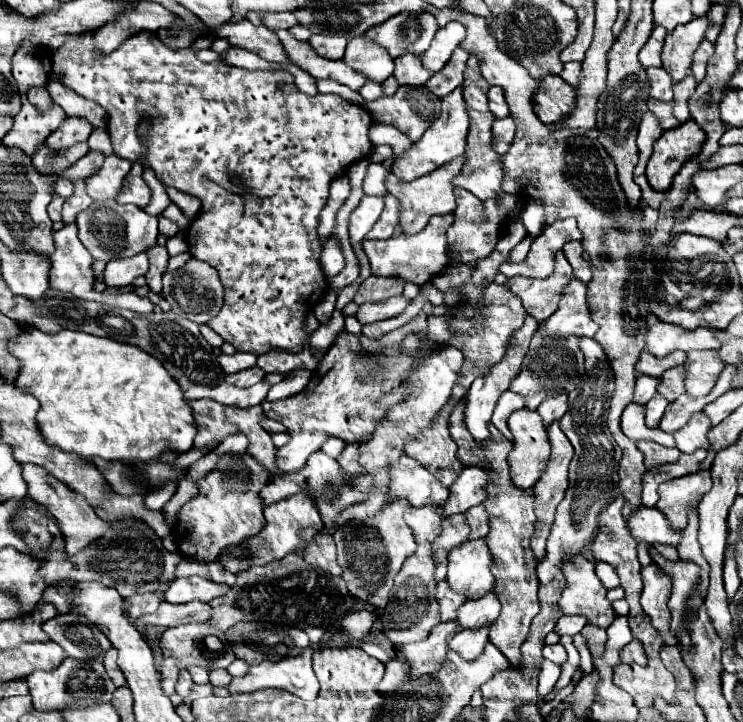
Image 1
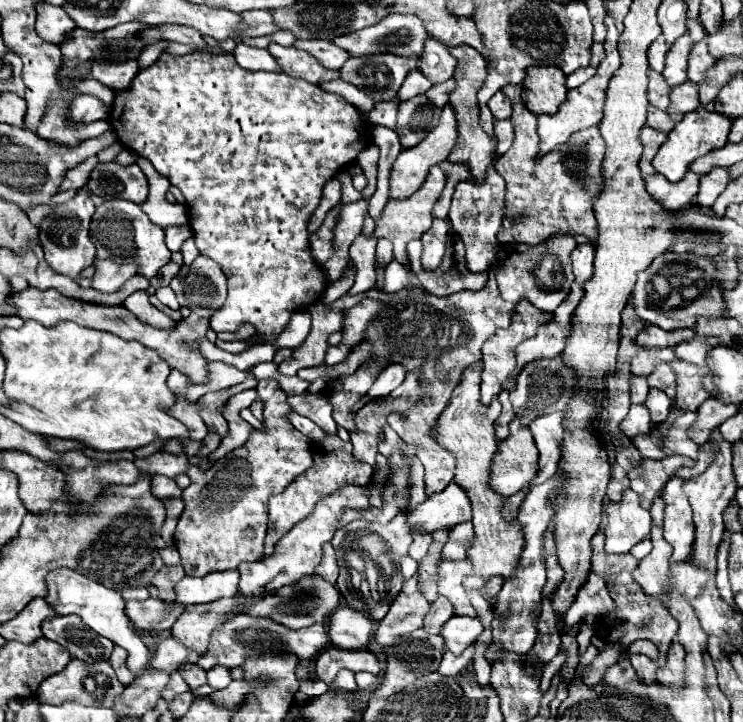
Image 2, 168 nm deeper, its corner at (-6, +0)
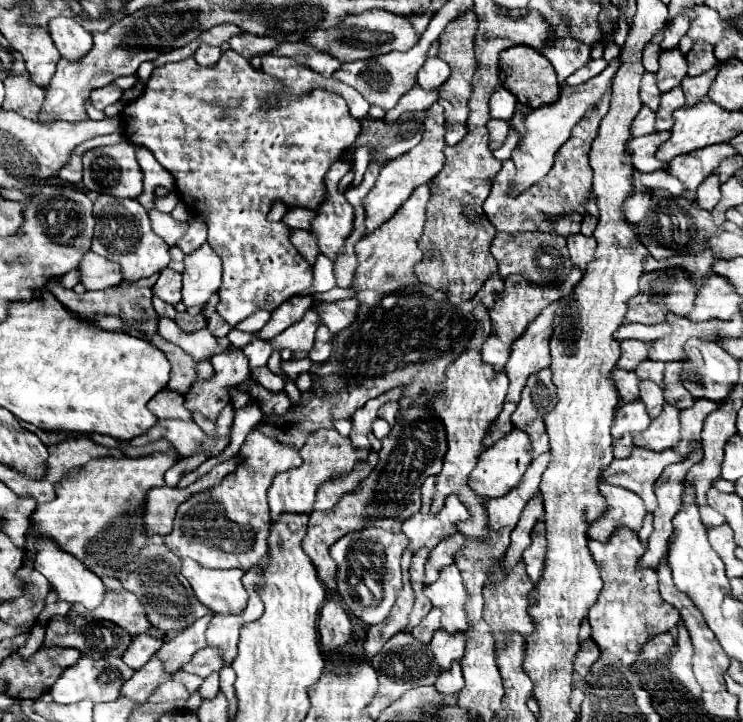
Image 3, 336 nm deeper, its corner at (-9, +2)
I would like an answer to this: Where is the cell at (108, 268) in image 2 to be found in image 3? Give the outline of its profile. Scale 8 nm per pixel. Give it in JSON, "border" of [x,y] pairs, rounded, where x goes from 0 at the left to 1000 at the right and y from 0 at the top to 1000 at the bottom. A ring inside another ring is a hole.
{"border":[[[117,349],[106,371],[112,377],[109,391],[117,402],[141,402],[166,391],[166,377],[160,366],[152,366],[149,360],[128,349]]]}

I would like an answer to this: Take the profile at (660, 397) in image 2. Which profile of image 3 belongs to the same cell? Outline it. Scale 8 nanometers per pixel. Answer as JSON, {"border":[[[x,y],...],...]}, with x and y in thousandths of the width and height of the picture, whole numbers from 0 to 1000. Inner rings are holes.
{"border":[[[863,526],[860,537],[863,537],[863,554],[868,557],[873,576],[876,576],[876,579],[887,576],[887,568],[890,568],[892,560],[895,560],[895,554],[892,554],[892,537],[887,537],[887,535],[884,535],[882,529],[876,529],[876,526]]]}

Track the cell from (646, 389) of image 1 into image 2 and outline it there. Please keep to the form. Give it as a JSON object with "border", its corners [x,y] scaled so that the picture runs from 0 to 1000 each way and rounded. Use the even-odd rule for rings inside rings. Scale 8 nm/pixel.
{"border":[[[851,521],[848,524],[848,557],[851,560],[867,560],[872,548],[872,529],[864,521]]]}

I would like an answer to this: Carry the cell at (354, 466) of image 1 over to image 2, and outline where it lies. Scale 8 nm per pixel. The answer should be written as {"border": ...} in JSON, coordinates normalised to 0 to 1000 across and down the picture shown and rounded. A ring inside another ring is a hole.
{"border":[[[436,604],[433,609],[420,615],[420,648],[412,651],[409,657],[404,657],[396,668],[390,668],[388,676],[382,676],[382,681],[366,687],[361,693],[361,704],[363,704],[363,717],[361,717],[361,740],[358,740],[358,759],[355,767],[366,767],[371,751],[404,720],[409,720],[412,715],[417,715],[423,709],[423,701],[428,693],[439,690],[441,684],[452,681],[452,676],[460,673],[493,673],[498,668],[498,659],[503,654],[501,645],[495,645],[493,640],[485,640],[474,632],[474,615],[458,609],[455,604]]]}

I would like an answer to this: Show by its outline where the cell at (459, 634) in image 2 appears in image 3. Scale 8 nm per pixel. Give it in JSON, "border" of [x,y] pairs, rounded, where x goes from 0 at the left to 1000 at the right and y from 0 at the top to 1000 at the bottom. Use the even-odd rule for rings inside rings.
{"border":[[[588,873],[583,878],[580,886],[580,903],[585,906],[588,920],[602,928],[607,922],[610,914],[618,914],[623,909],[623,898],[626,898],[626,875],[615,875],[615,878],[602,878],[596,873]]]}

